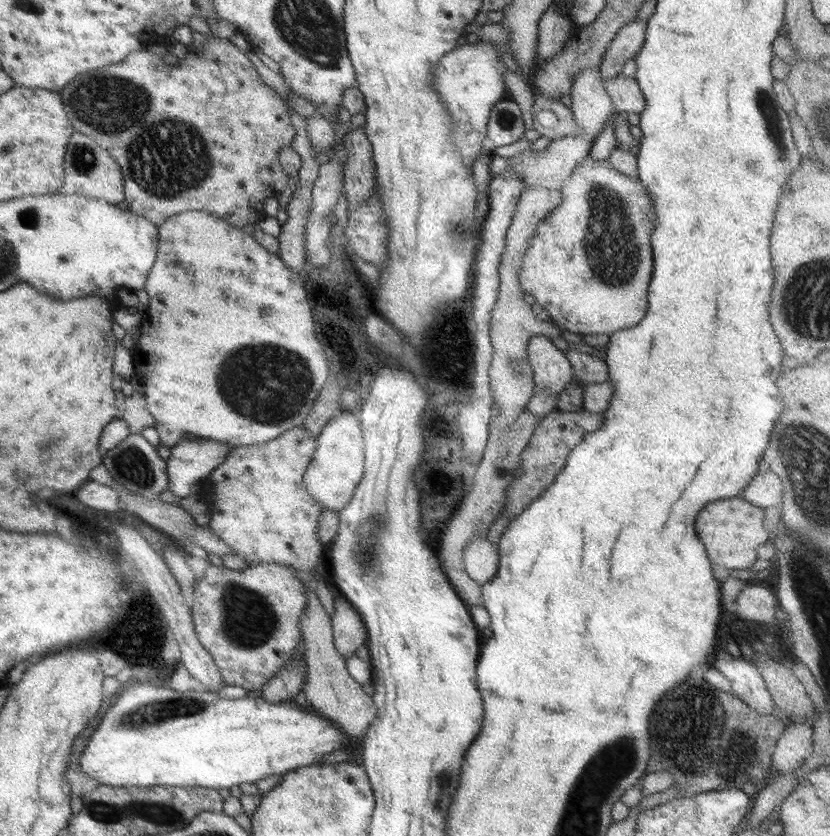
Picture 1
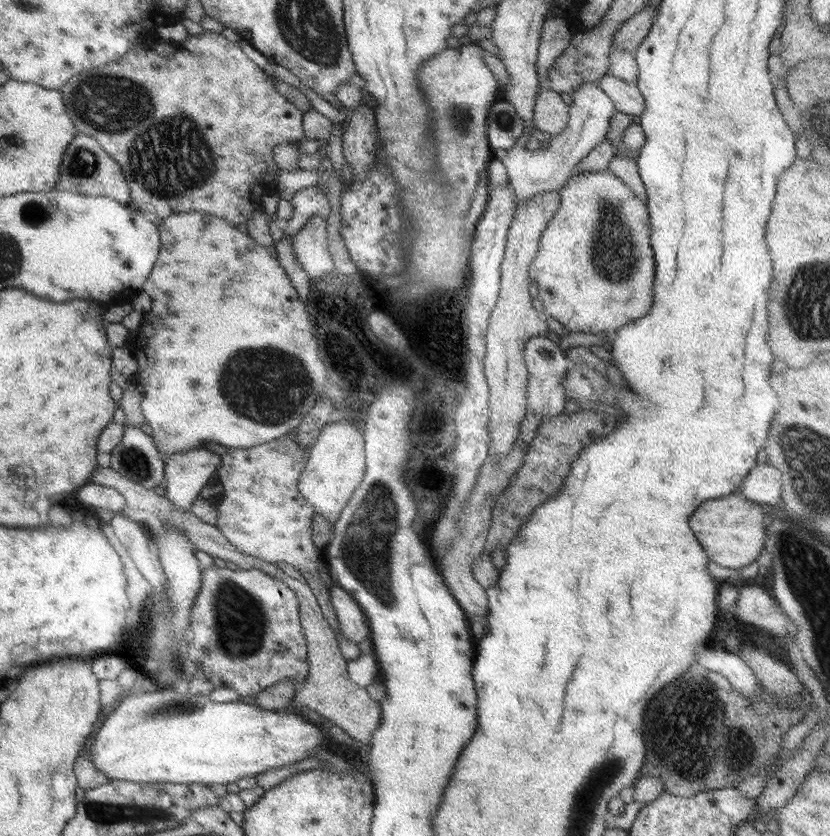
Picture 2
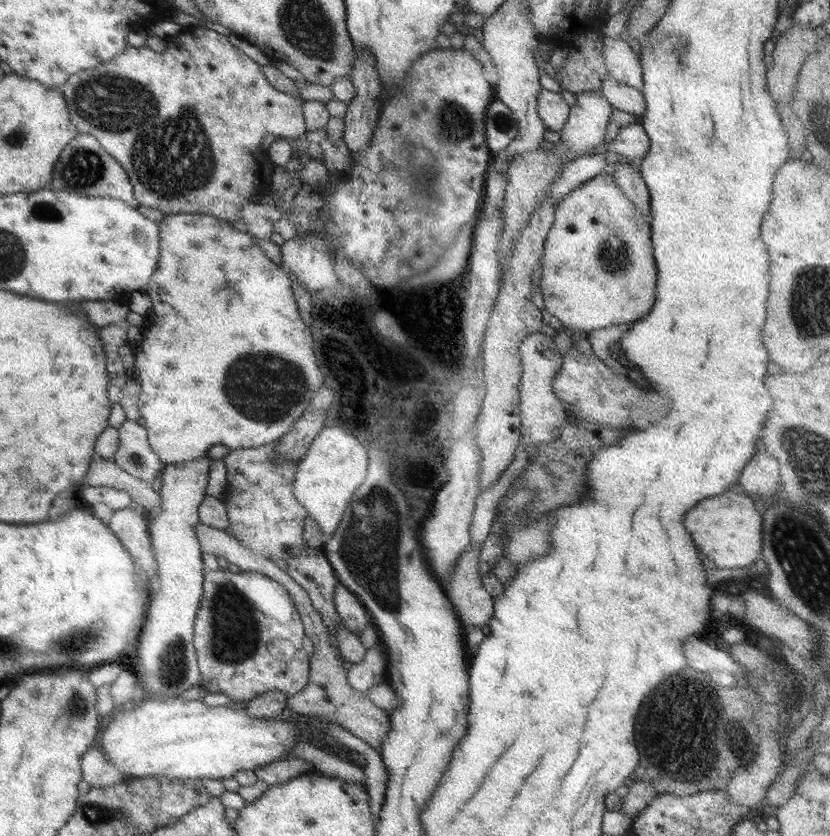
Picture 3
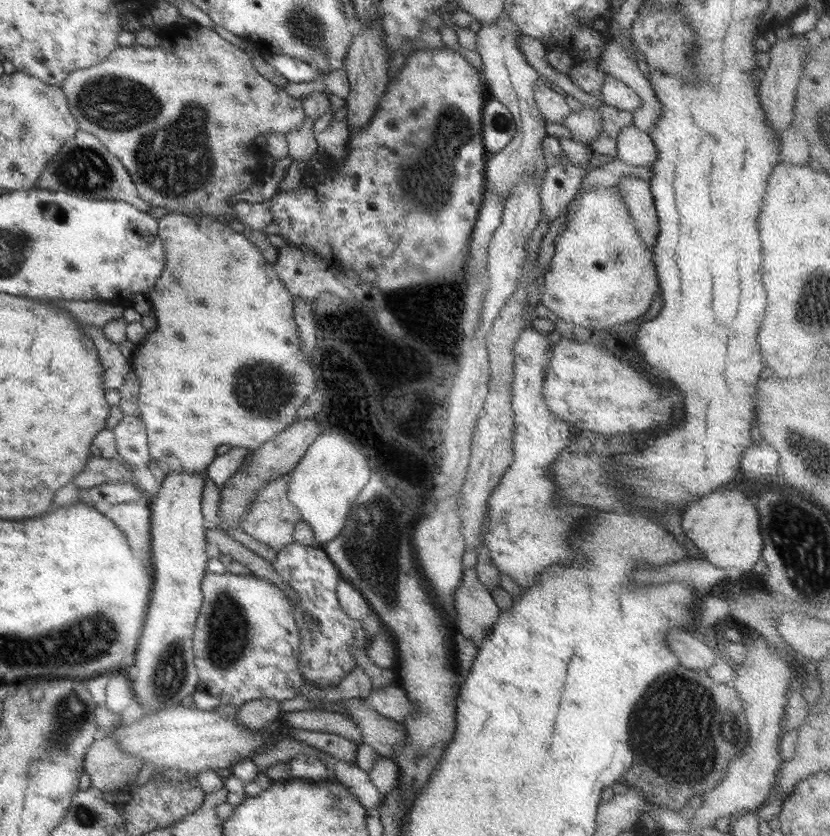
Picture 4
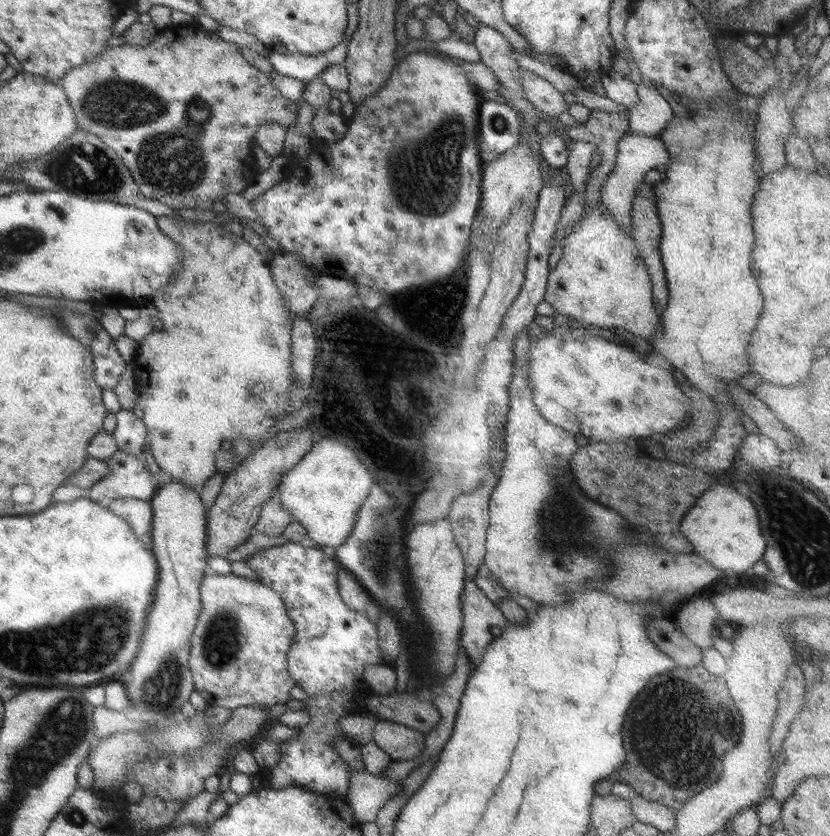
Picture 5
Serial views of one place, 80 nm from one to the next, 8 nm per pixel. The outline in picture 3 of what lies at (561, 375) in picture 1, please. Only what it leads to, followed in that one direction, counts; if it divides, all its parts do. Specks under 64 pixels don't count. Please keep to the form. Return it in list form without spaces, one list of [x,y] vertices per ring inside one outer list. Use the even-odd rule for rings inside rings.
[[[539,332],[527,335],[519,345],[520,365],[522,373],[520,376],[519,389],[519,412],[520,422],[520,438],[525,441],[525,454],[527,459],[536,453],[534,448],[543,443],[552,441],[556,437],[556,430],[562,427],[565,422],[565,411],[563,406],[559,406],[559,402],[555,398],[552,389],[552,379],[556,375],[556,371],[560,369],[562,355],[560,354],[551,337],[543,335]]]

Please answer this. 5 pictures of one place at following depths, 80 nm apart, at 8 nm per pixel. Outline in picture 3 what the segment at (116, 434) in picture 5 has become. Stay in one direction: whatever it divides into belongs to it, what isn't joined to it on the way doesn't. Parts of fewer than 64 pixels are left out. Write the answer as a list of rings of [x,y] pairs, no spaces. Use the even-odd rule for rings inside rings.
[[[127,420],[118,428],[117,450],[113,462],[129,476],[139,480],[153,480],[162,472],[163,464],[147,442],[146,429],[136,421]]]

